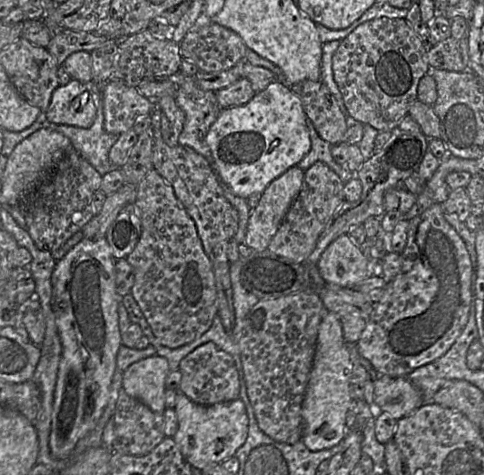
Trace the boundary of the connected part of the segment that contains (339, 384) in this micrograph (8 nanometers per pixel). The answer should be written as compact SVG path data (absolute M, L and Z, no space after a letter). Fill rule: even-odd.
M326 312L319 325L313 365L301 405L301 441L310 451L330 449L347 434L346 416L351 401L352 366L340 319L336 314Z

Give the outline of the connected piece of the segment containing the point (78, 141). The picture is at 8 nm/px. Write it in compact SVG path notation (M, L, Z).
M94 92L96 118L89 128L70 125L54 125L52 129L62 133L72 143L73 148L87 160L100 175L114 168L109 161L109 151L118 139L118 135L107 133L103 126L104 112L100 92Z

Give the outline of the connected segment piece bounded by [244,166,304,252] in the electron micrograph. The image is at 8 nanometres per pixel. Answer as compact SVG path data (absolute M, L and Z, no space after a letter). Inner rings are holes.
M292 166L272 180L260 194L254 210L251 209L245 235L245 244L256 252L264 251L277 232L291 204L299 194L304 171Z

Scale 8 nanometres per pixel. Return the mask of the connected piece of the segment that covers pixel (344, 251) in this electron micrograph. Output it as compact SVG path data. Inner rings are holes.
M348 234L332 241L316 265L326 284L345 288L355 288L371 275L380 276L379 264L372 265Z

